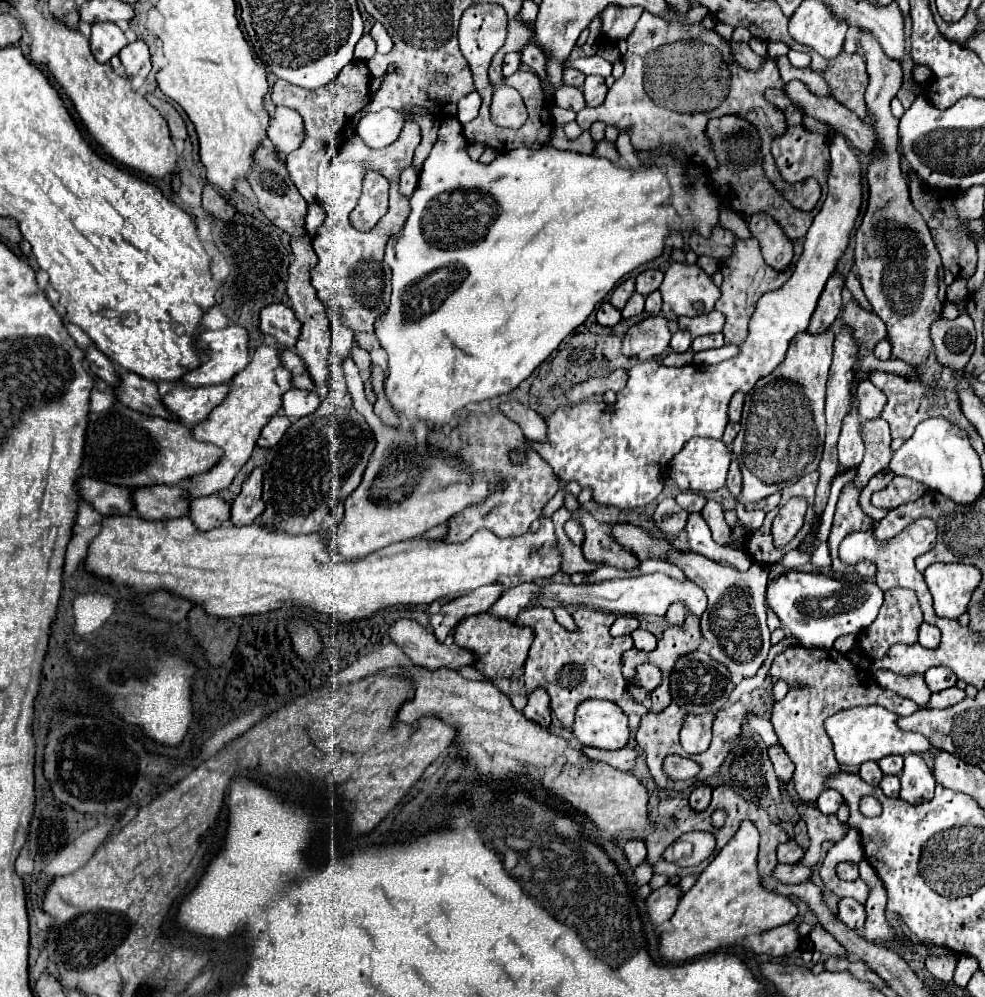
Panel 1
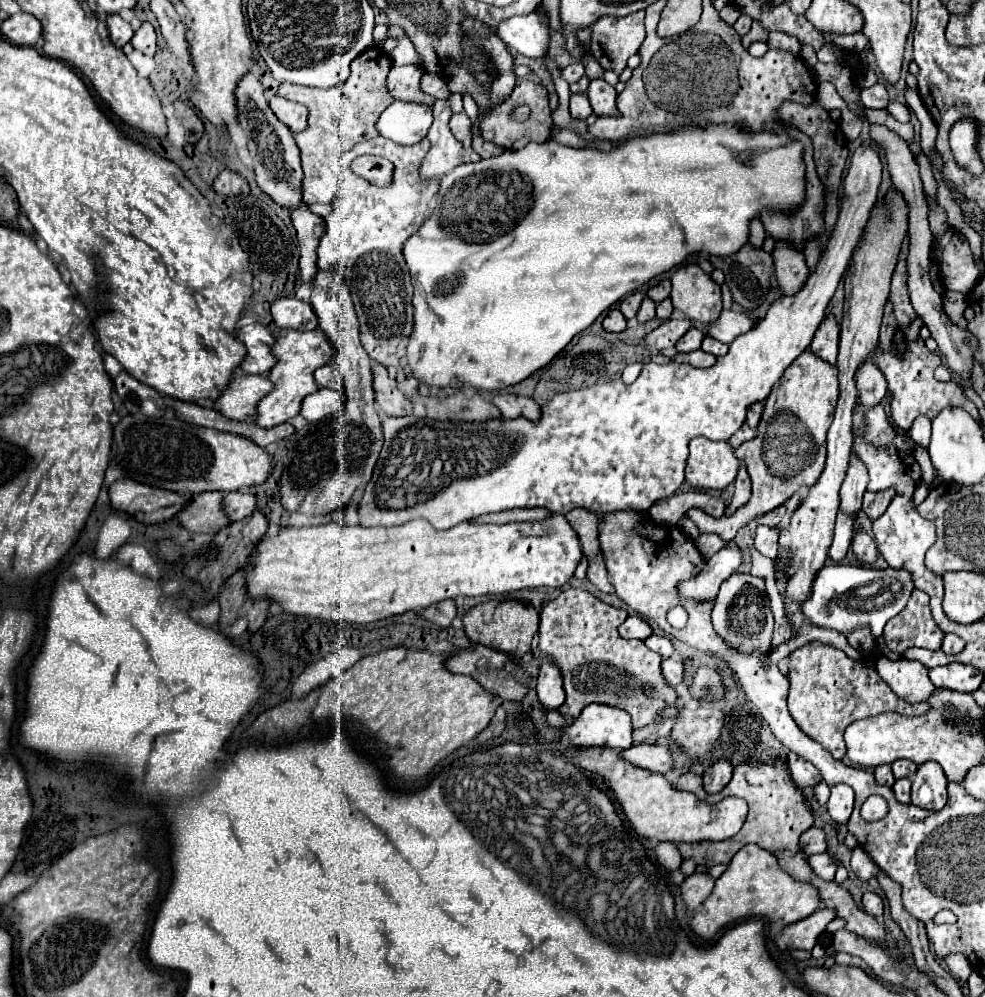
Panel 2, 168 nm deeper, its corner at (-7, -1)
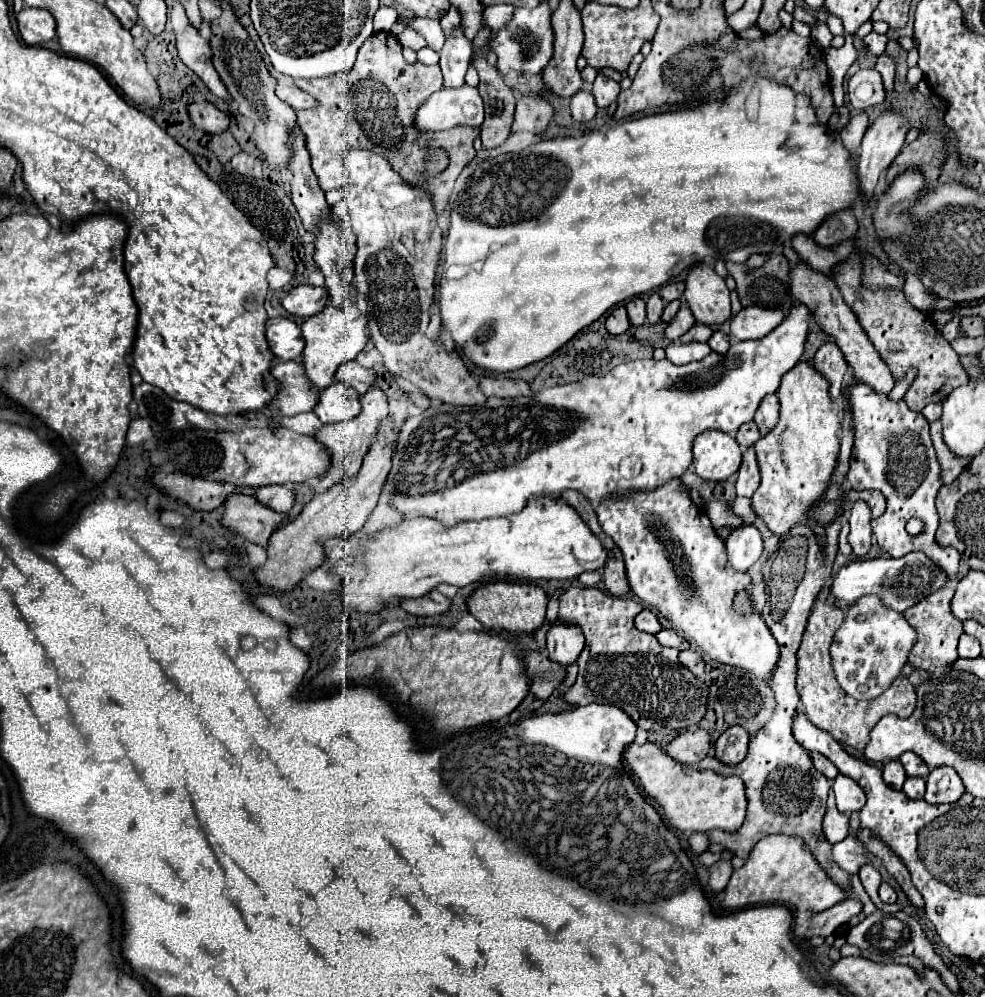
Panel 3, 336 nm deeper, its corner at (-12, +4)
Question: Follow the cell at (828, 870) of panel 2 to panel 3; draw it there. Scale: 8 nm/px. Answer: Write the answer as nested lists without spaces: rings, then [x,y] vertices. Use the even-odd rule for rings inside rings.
[[[847,836],[845,840],[833,844],[833,862],[847,874],[857,874],[859,868],[869,862],[869,858],[857,840],[853,836]]]

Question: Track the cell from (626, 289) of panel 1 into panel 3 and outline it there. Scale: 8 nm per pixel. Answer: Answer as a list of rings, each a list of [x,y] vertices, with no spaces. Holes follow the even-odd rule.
[[[633,298],[625,304],[627,308],[627,314],[629,314],[629,320],[631,324],[635,326],[641,326],[645,322],[645,300],[643,298]]]

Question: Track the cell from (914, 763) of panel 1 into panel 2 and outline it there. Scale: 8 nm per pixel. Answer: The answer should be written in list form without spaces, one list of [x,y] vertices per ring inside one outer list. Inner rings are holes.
[[[924,763],[912,783],[912,803],[930,811],[940,811],[948,801],[948,779],[938,763]]]

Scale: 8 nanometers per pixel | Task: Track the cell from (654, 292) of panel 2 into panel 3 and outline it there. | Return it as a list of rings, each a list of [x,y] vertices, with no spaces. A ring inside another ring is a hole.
[[[669,282],[669,284],[665,284],[665,286],[661,286],[661,288],[659,288],[659,294],[661,294],[663,302],[665,302],[665,304],[669,304],[671,300],[681,298],[683,290],[685,290],[683,282]]]

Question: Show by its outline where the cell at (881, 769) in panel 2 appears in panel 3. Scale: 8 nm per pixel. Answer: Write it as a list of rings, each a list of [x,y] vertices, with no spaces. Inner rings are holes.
[[[891,760],[891,762],[885,764],[885,768],[883,768],[883,780],[885,780],[885,784],[889,784],[895,790],[901,790],[905,778],[907,778],[907,774],[905,774],[903,764],[899,760]]]

